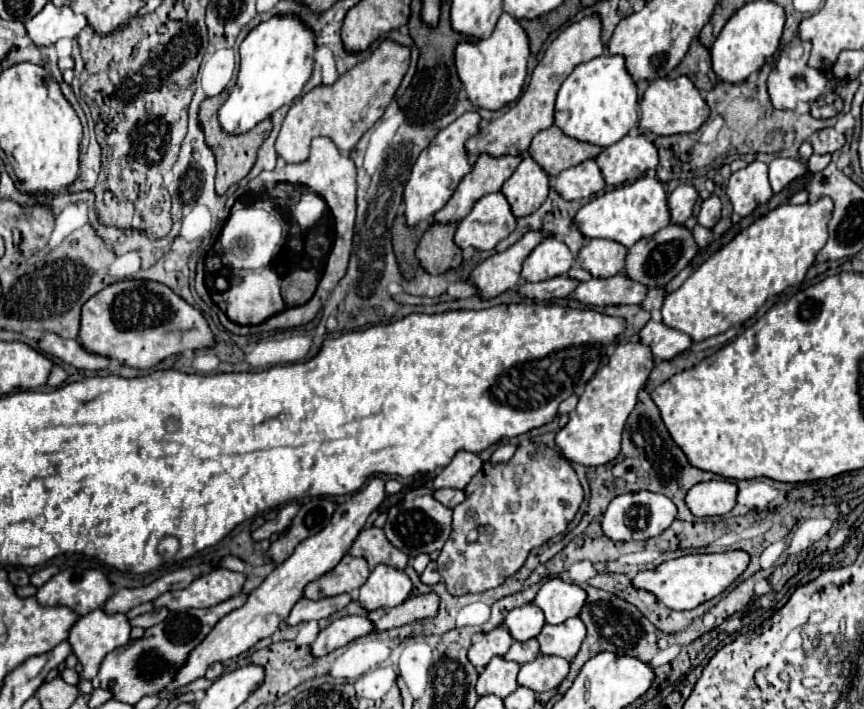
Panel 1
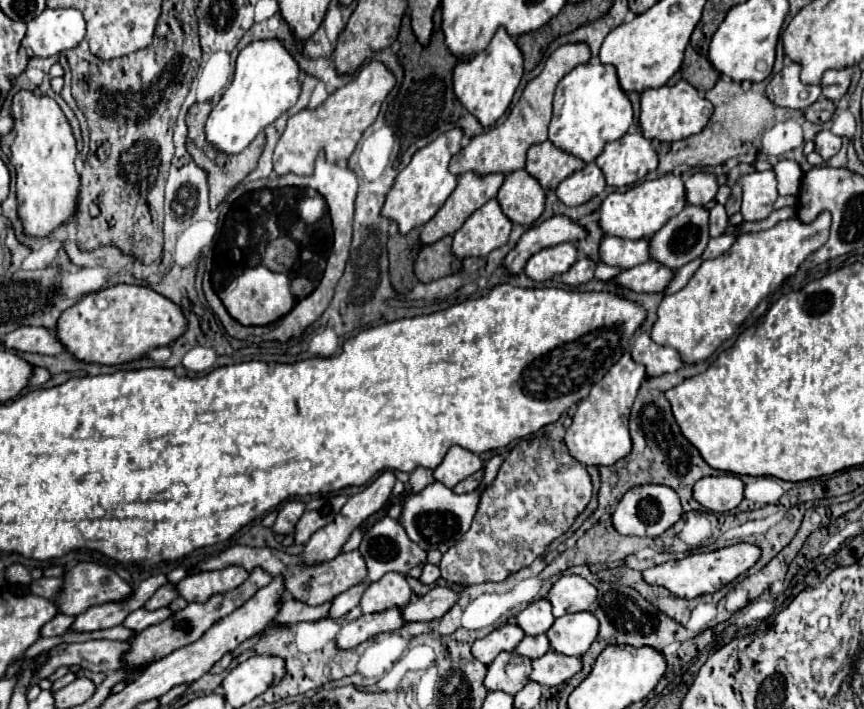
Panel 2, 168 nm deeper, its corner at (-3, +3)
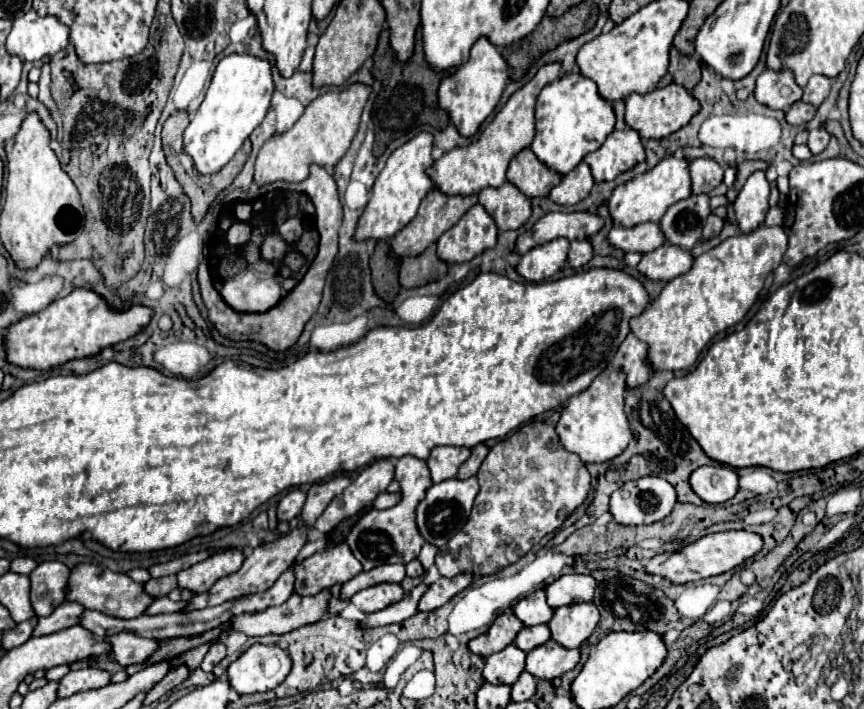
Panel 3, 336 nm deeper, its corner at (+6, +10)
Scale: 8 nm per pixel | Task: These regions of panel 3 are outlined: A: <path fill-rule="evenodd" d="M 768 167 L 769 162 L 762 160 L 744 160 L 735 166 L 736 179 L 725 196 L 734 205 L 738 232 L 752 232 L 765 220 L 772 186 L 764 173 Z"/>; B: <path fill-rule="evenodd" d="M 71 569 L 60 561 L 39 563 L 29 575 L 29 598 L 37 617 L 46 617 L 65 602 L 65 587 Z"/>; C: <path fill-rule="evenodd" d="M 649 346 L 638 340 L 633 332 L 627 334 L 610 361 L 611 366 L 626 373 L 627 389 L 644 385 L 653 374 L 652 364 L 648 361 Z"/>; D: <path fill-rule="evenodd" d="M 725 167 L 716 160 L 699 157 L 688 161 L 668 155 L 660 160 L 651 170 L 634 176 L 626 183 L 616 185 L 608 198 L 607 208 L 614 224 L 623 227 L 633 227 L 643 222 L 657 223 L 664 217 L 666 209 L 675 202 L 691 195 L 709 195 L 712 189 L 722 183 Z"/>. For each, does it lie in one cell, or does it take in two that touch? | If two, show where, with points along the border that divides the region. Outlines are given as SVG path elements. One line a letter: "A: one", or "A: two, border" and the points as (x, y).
A: two, border (764, 171), (757, 169), (745, 180), (733, 199), (733, 203)
B: one
C: one
D: two, border (689, 162), (688, 170), (692, 194)

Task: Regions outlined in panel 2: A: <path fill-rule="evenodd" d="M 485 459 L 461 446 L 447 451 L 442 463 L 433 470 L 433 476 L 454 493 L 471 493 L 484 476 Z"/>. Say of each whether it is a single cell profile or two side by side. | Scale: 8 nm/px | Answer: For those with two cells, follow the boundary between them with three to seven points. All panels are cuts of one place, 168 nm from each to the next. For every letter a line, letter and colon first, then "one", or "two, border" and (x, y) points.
A: two, border (483, 468), (479, 468), (461, 480), (452, 489)

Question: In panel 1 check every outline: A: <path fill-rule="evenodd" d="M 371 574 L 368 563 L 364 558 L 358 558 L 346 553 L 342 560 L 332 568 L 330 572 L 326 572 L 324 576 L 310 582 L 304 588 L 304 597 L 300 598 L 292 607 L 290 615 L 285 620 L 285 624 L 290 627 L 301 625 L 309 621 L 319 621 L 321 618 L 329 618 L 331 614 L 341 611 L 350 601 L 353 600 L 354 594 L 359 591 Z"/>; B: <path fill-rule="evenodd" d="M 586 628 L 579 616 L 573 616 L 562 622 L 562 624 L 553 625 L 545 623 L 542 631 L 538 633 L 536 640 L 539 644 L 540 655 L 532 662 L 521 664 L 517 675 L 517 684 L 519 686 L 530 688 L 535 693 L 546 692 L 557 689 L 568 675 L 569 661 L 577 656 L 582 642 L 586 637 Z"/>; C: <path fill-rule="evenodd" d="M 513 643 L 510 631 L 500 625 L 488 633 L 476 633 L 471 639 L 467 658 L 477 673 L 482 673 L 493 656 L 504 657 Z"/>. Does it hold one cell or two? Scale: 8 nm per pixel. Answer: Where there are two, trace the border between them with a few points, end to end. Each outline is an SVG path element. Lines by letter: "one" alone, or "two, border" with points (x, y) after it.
A: two, border (353, 594), (345, 592), (319, 599), (304, 597)
B: two, border (540, 654), (559, 655), (569, 660)
C: one

